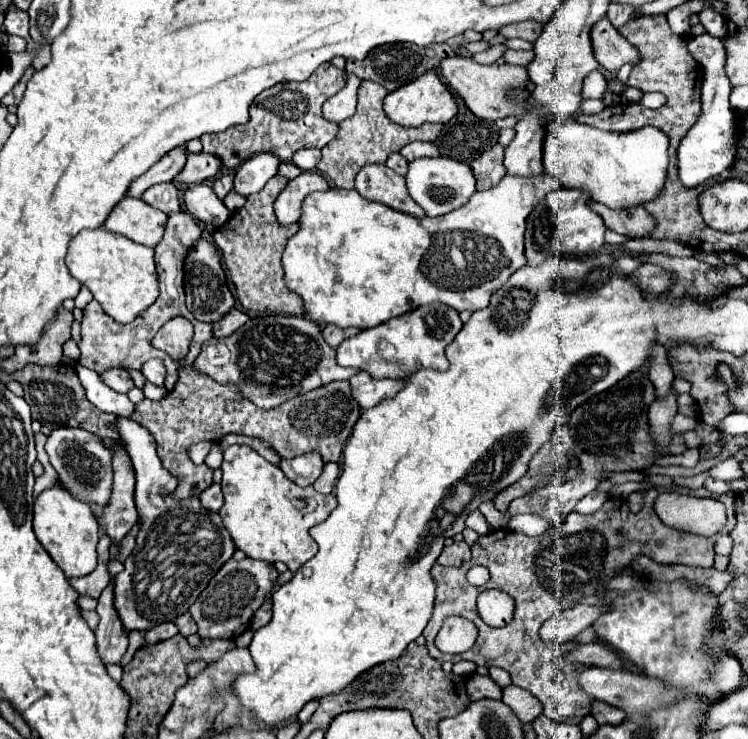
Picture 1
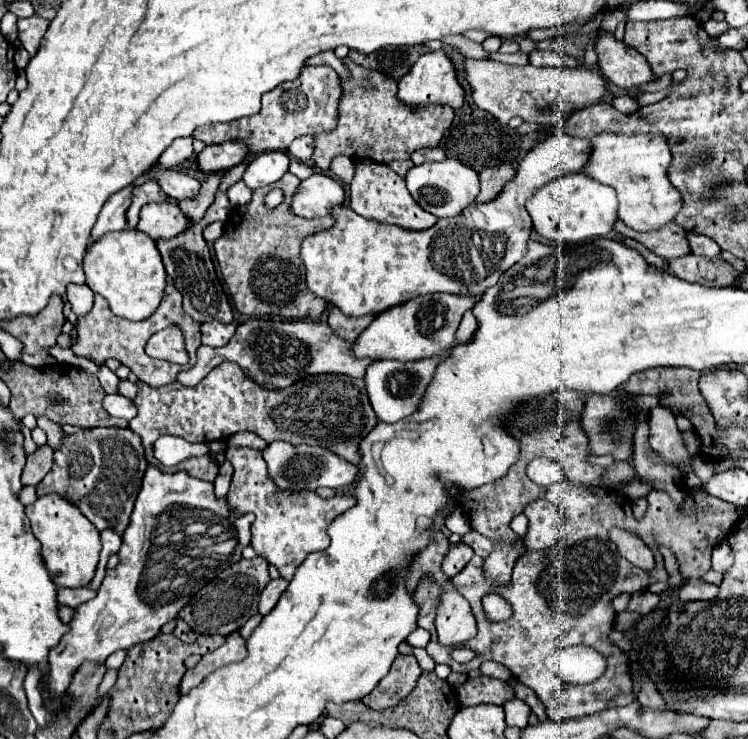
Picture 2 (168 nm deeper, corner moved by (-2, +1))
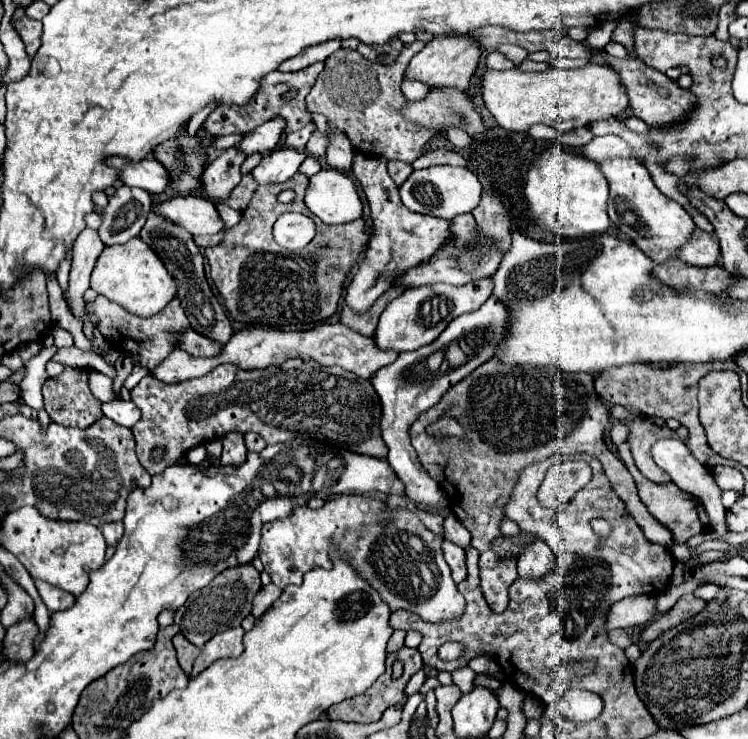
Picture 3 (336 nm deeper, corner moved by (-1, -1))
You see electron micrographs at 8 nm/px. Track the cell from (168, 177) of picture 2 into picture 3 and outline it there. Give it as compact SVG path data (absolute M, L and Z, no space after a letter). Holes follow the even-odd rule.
M147 156L145 160L139 160L139 162L109 158L109 160L105 160L105 164L109 164L111 168L117 168L121 172L119 180L125 186L137 186L151 194L161 194L169 186L167 170L153 156Z

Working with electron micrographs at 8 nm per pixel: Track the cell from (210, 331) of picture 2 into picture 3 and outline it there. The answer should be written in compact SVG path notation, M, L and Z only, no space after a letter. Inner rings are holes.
M185 328L185 332L181 332L181 344L177 344L181 350L189 352L191 356L199 356L199 358L209 358L209 356L217 356L221 352L221 344L211 342L205 336L199 336L197 332L193 332L191 328Z

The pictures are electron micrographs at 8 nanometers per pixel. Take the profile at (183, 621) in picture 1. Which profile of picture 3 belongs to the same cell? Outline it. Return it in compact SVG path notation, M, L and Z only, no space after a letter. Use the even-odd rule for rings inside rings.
M177 634L173 638L173 646L177 650L177 660L179 660L179 666L185 670L185 674L189 676L191 674L191 666L193 666L193 660L199 656L199 648L189 644L181 634Z

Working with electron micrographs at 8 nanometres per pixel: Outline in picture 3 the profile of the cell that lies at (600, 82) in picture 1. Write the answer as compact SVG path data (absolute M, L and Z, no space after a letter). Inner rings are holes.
M609 20L609 22L593 28L593 30L589 32L589 36L587 36L587 44L589 44L593 50L601 50L601 48L611 40L611 32L615 30L617 22L619 22L619 20Z

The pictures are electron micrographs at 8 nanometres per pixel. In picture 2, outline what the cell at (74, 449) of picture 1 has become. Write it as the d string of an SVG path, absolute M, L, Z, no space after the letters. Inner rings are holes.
M38 418L38 426L48 434L48 446L52 448L52 450L58 450L58 446L62 444L62 438L66 436L64 434L64 430L62 430L62 426L58 426L56 422L52 422L52 420L48 420L48 418Z

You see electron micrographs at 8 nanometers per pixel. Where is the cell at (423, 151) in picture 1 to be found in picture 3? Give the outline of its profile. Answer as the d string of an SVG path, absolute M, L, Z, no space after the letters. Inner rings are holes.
M437 148L437 150L431 150L431 152L421 154L411 166L413 166L413 170L421 170L421 168L431 168L431 166L441 166L441 164L467 166L467 160L465 160L461 154L453 152L453 150Z

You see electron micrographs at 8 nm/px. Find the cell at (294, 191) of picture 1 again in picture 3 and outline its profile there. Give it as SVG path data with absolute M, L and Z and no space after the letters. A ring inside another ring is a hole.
M323 168L309 178L305 204L323 224L347 224L363 214L355 180L335 168Z

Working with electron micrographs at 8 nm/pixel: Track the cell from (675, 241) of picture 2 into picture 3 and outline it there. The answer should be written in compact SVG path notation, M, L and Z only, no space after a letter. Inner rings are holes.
M697 228L693 232L693 238L681 248L679 256L683 262L693 266L715 266L719 262L719 242Z

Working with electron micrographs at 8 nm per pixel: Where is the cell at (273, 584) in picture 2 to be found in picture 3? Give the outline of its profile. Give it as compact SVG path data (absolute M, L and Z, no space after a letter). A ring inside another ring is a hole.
M275 584L263 586L263 588L257 592L255 600L253 600L253 616L259 618L259 616L281 596L281 592L283 592L283 590L281 590L279 586L275 586Z

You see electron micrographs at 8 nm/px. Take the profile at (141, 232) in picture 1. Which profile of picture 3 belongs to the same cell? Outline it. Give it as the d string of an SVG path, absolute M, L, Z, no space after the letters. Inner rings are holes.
M175 196L157 206L157 210L175 224L195 234L217 234L225 228L217 206L199 196Z

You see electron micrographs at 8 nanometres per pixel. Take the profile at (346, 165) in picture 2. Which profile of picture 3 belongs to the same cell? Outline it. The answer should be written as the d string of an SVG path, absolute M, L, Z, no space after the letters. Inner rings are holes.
M329 128L329 134L331 134L331 140L327 146L327 164L335 170L351 172L351 160L355 156L355 152L353 152L353 146L351 146L347 134L343 134L335 128Z

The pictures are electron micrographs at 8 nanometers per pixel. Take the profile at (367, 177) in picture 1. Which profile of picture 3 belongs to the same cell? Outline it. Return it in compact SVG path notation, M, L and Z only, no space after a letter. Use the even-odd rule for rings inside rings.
M355 154L353 158L353 176L361 182L363 192L369 200L373 232L371 244L365 252L365 260L359 264L357 272L347 286L345 302L355 314L367 314L373 302L393 284L393 278L405 274L409 268L417 266L419 260L425 260L441 248L445 240L451 238L451 220L441 220L435 216L415 214L407 210L399 198L399 190L395 182L387 174L387 162L383 158L369 158L363 154Z

